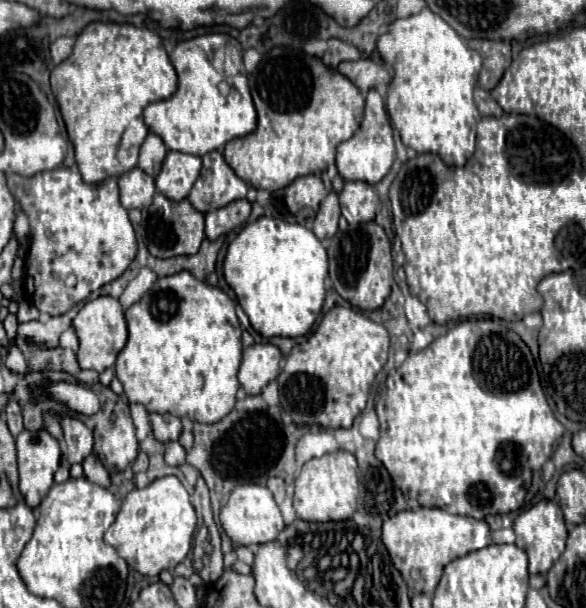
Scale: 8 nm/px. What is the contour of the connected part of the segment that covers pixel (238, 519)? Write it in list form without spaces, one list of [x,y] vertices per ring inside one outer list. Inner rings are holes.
[[[242,484],[232,490],[228,506],[220,512],[220,522],[226,534],[232,538],[236,546],[248,546],[248,544],[266,544],[276,540],[280,530],[287,525],[282,520],[280,506],[288,498],[293,499],[294,489],[276,489],[276,502],[272,498],[272,492],[266,486],[260,484]],[[293,490],[293,493],[289,493]]]

